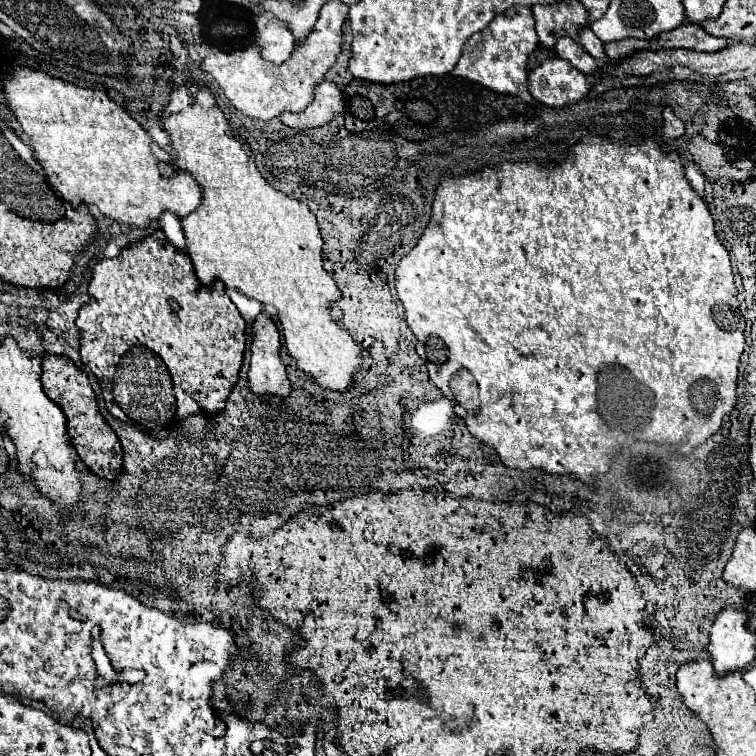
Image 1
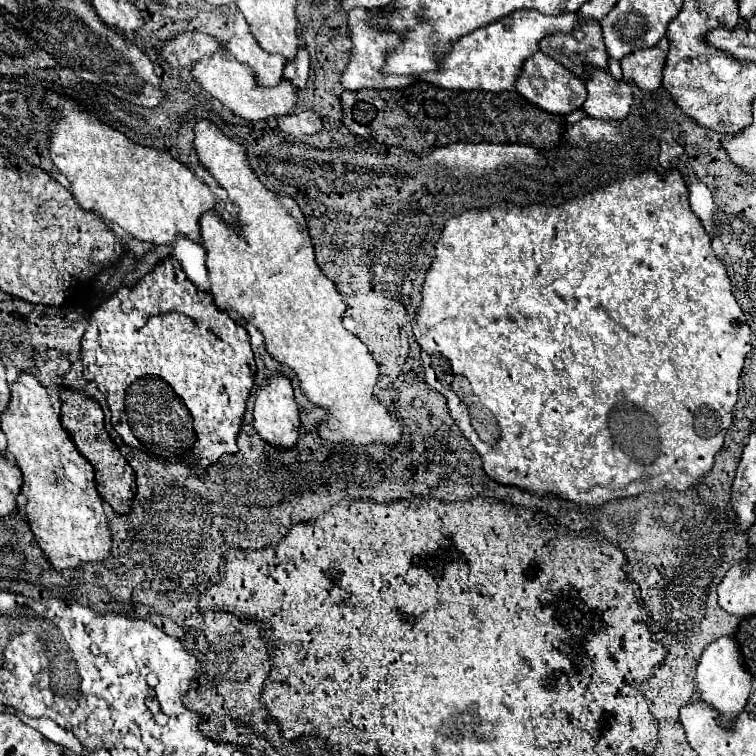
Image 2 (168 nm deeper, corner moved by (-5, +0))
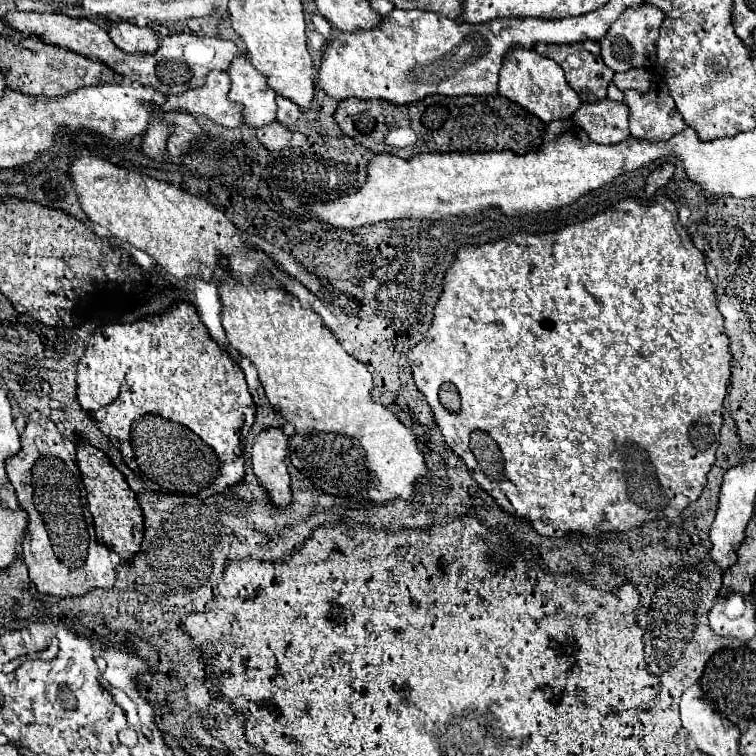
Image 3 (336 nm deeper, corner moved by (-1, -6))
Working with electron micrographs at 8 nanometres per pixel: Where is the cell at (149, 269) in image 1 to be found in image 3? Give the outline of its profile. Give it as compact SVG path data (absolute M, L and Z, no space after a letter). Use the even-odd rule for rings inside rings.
M178 301L178 303L172 303L168 309L164 309L160 315L146 315L146 317L134 321L134 323L106 323L106 325L102 325L102 327L98 327L98 329L92 333L92 339L90 339L84 355L82 355L80 361L78 361L78 373L76 373L76 375L78 375L78 391L76 391L76 393L78 393L78 399L80 399L82 409L88 411L88 413L96 419L96 425L100 427L100 431L110 437L110 441L120 449L124 463L126 463L130 469L134 469L136 473L140 471L140 467L138 467L138 463L136 463L136 453L134 453L132 443L130 443L132 423L134 423L134 419L138 419L138 417L142 417L142 415L160 415L160 417L164 417L164 419L168 419L168 421L174 421L174 423L180 423L180 425L188 427L194 435L198 435L198 437L214 451L214 455L216 455L216 459L218 459L218 467L216 467L216 473L214 473L214 481L208 483L206 487L202 487L200 491L196 491L196 495L198 495L200 499L206 499L206 497L210 497L210 495L214 495L214 493L222 493L228 485L234 485L234 483L238 483L238 481L244 477L244 455L242 455L242 449L244 449L244 437L246 437L248 429L252 427L252 423L254 423L256 405L254 405L252 395L250 395L250 391L248 391L248 385L246 385L246 379L244 379L244 375L242 375L240 363L238 363L236 359L232 359L232 355L230 355L228 351L224 351L224 349L210 337L208 329L204 327L204 323L200 321L200 317L196 315L194 305L190 305L190 303L186 303L186 301Z

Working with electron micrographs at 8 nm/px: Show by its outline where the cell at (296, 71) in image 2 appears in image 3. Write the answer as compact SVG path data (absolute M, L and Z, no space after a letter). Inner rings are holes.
M276 97L276 103L278 103L278 115L276 115L276 119L282 123L282 125L286 125L286 127L292 127L294 123L296 123L296 119L300 117L300 107L294 103L294 101L288 101L288 99L284 99L284 97Z

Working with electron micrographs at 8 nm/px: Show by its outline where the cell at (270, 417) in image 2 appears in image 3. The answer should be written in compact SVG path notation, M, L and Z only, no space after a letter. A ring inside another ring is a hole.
M266 427L252 441L252 469L274 505L290 503L290 475L286 469L288 435L282 427Z

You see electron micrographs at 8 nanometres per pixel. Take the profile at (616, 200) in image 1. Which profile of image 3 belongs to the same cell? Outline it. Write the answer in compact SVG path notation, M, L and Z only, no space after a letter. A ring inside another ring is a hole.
M662 195L650 205L644 205L638 197L624 199L612 209L597 213L578 225L566 225L556 233L516 233L494 243L460 247L444 275L442 293L434 307L434 321L428 335L410 349L408 359L414 383L430 403L436 425L446 443L474 473L472 477L478 485L488 491L504 511L528 517L540 535L564 537L566 533L598 535L602 531L624 531L642 521L662 517L672 519L690 501L700 497L706 485L706 475L716 459L714 453L722 427L732 353L714 287L706 279L704 253L696 249L690 235L680 225L674 201Z

